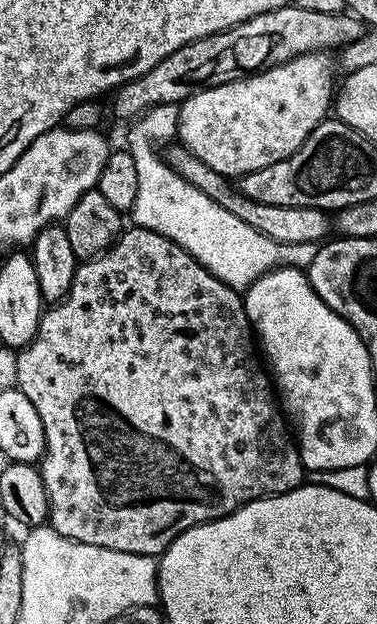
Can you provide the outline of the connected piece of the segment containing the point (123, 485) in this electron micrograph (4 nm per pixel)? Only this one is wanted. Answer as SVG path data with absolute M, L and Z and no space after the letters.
M131 226L123 230L118 240L97 259L79 262L70 291L63 299L43 310L36 337L17 352L17 358L17 390L22 391L32 405L36 405L36 413L40 413L40 421L44 425L46 452L42 454L40 470L44 489L50 498L48 526L60 533L60 537L68 537L84 545L120 549L120 553L158 557L173 539L180 537L180 533L196 525L216 521L246 503L269 495L288 493L304 482L298 444L276 398L271 376L260 358L243 296L234 288L224 285L224 281L212 274L199 259L180 249L176 241L152 229Z

